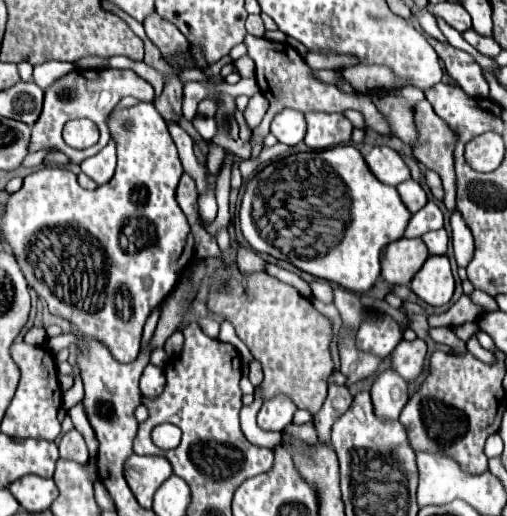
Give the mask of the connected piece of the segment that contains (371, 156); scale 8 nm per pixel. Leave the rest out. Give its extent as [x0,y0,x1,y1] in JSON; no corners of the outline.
[365,146,411,186]

